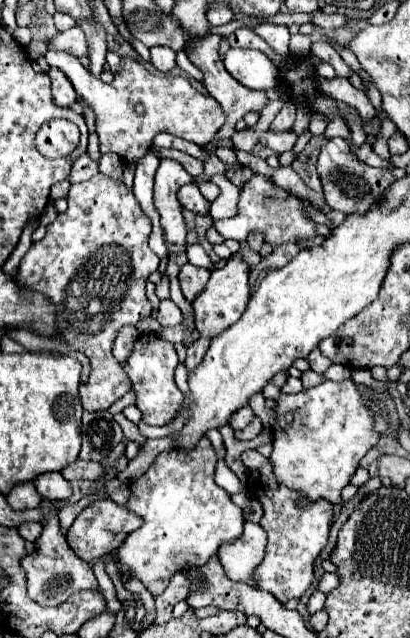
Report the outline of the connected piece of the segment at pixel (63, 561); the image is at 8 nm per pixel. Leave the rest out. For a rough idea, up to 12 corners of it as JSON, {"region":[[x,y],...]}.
{"region":[[49,518],[21,566],[27,594],[59,606],[99,590],[93,568],[75,556]]}

